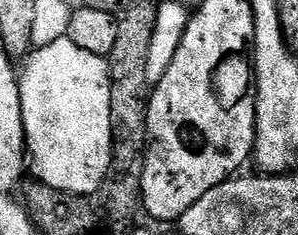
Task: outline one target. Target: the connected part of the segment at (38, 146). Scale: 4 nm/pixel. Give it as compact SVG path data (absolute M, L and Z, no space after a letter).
M63 36L55 43L47 43L47 47L34 48L24 65L19 80L27 165L32 176L47 187L55 187L64 193L96 194L105 181L112 155L111 83L106 58L82 51L69 41L68 36Z

